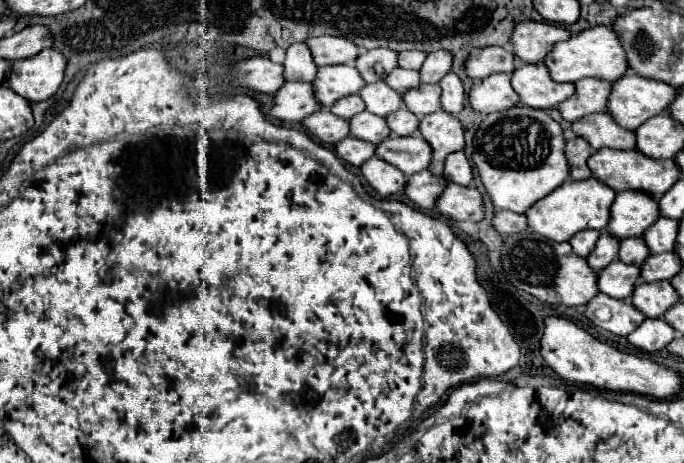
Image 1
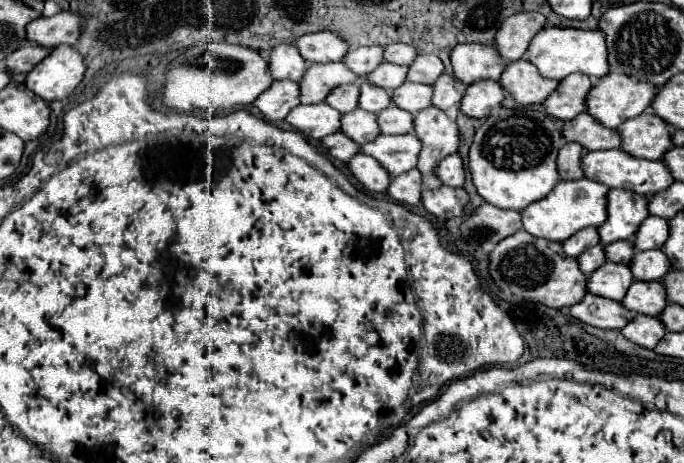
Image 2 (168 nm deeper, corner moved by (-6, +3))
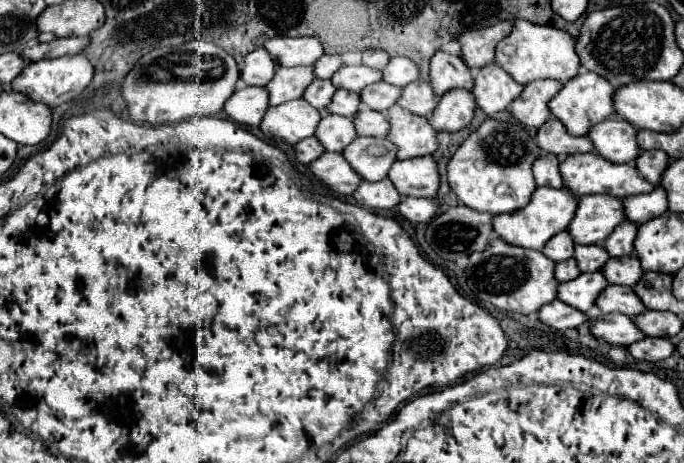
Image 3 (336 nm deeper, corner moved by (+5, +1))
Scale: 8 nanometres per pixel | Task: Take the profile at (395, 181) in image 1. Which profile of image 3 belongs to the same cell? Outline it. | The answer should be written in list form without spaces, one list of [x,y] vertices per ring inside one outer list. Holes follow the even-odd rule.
[[[325,152],[321,158],[317,158],[317,162],[309,164],[309,168],[327,188],[345,196],[351,196],[361,184],[361,178],[339,152]]]

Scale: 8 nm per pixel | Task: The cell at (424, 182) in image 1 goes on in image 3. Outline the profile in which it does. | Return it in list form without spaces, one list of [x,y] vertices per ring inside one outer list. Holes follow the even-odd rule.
[[[383,178],[379,182],[361,182],[359,188],[353,194],[355,202],[367,208],[381,208],[381,210],[389,210],[395,208],[401,202],[399,192],[395,190],[393,182],[389,178]]]

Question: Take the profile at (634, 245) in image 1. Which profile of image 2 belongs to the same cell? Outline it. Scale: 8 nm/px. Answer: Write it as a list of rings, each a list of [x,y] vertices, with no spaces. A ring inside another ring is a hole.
[[[620,240],[616,244],[608,244],[604,246],[604,254],[608,256],[610,262],[620,262],[620,264],[628,264],[634,256],[634,246],[628,240]]]

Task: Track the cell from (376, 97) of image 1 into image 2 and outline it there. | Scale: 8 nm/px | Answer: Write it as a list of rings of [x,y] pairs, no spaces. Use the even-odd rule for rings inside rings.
[[[368,82],[360,84],[360,106],[358,108],[372,112],[372,114],[378,114],[384,108],[388,108],[390,102],[392,102],[392,98],[390,98],[388,90],[378,88],[374,84],[368,84]]]

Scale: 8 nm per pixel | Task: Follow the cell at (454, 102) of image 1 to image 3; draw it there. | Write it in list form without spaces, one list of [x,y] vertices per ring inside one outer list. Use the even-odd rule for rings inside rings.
[[[417,80],[417,82],[411,82],[409,86],[403,88],[401,102],[397,102],[397,104],[407,108],[413,114],[431,116],[433,110],[437,108],[437,104],[439,104],[439,96],[433,92],[429,82]]]

